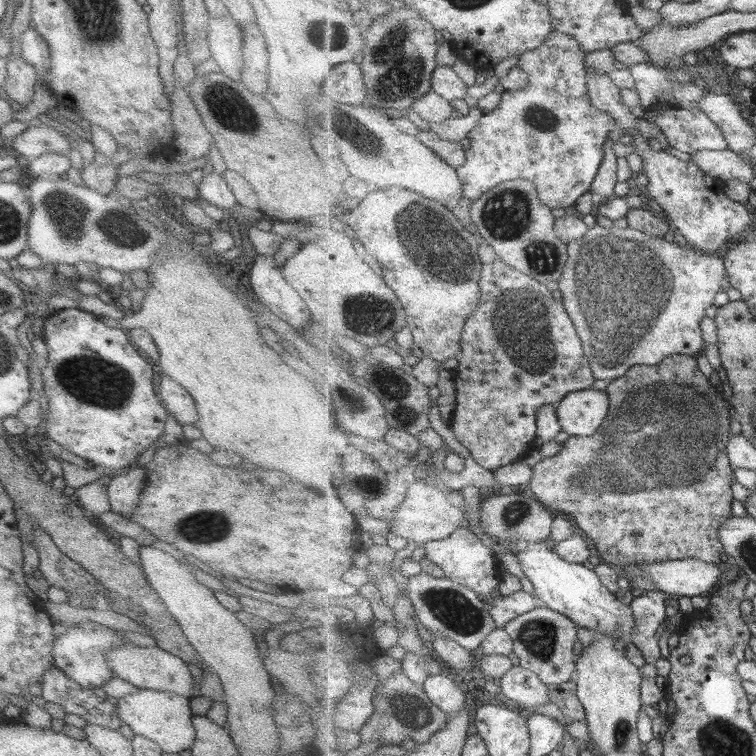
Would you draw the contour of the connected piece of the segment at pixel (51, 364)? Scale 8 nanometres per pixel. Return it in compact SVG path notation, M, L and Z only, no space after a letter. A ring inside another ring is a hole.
M77 307L53 311L48 318L42 320L42 339L47 346L48 357L46 366L40 370L41 381L43 381L43 387L40 392L47 397L48 402L48 409L45 414L47 418L45 422L45 432L47 432L47 436L59 444L60 447L69 450L71 454L75 454L75 456L93 463L94 467L101 467L108 470L109 468L124 468L133 464L136 457L162 434L168 412L162 405L162 402L157 399L155 390L153 390L153 381L156 377L151 369L152 361L147 360L138 353L129 342L126 330L120 327L109 328L109 326L105 326L104 323L105 322L98 316L78 309Z

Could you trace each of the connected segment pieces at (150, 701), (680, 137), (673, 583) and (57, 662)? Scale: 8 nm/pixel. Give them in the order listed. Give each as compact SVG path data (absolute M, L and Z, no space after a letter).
M139 689L135 692L119 696L115 709L121 721L129 726L134 735L152 740L162 752L178 753L190 748L195 741L195 728L191 722L189 699L167 690Z
M673 107L663 110L663 114L655 118L655 123L671 147L689 155L697 150L728 149L724 133L703 112Z
M697 558L642 563L639 567L657 583L657 590L672 598L703 596L715 588L725 572L722 564L715 565Z
M87 621L79 625L69 626L64 634L55 639L53 645L53 665L61 669L73 682L83 688L100 687L103 682L115 677L105 661L105 652L119 648L126 644L126 640L117 637L113 629L95 622Z

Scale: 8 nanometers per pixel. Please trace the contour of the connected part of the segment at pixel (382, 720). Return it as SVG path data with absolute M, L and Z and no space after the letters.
M402 669L390 674L384 684L377 688L373 704L375 712L360 730L361 736L364 740L368 738L369 744L391 742L401 745L405 738L411 738L416 744L426 743L448 722L447 713L431 701L423 686L411 682Z

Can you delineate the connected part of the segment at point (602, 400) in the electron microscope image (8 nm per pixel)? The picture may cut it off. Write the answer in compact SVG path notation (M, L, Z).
M581 390L570 393L557 407L563 431L573 438L593 436L606 420L610 395L603 390Z

